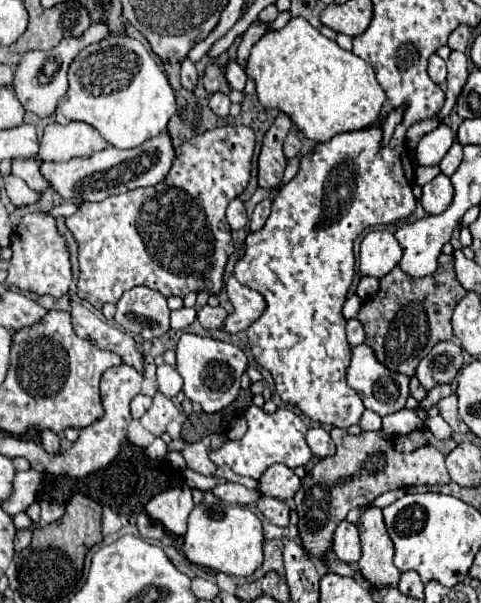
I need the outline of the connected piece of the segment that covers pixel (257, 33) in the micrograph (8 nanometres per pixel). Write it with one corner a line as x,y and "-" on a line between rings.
257,18
257,20
247,28
247,32
243,34
243,42
241,42
239,52
237,52
237,62
239,62
241,66
245,66
245,60
247,60
247,56
249,56
251,46
265,34
265,30
267,30
267,26

